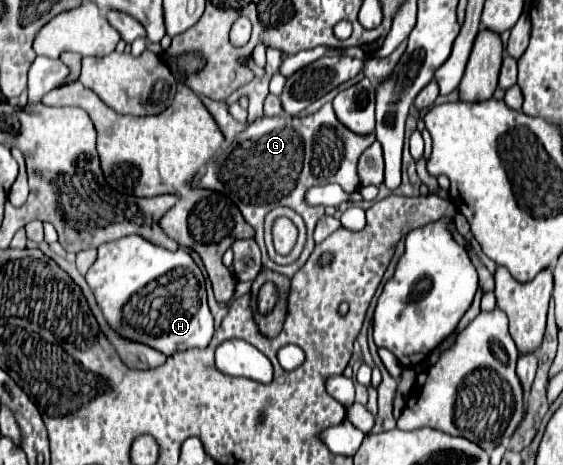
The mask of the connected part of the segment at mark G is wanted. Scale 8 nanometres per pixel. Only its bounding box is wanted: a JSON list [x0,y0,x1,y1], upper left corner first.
[199,103,373,277]

